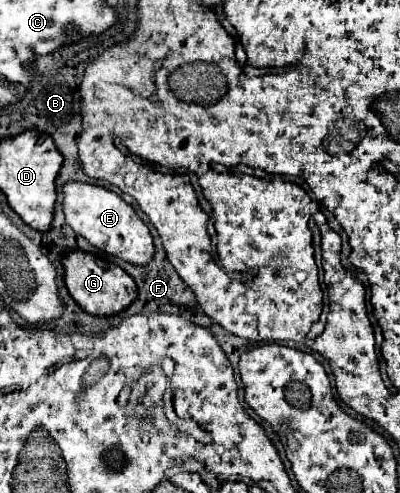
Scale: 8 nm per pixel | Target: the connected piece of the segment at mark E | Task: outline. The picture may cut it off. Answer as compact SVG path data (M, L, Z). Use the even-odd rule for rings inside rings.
M66 183L64 215L66 215L66 223L78 235L82 235L86 241L90 241L100 251L106 251L108 255L114 255L132 265L148 265L154 257L152 235L144 225L144 221L124 199L120 199L116 193L104 187L90 185L90 183Z

